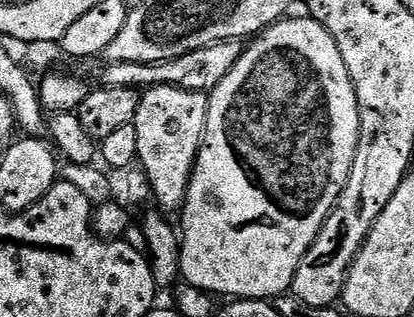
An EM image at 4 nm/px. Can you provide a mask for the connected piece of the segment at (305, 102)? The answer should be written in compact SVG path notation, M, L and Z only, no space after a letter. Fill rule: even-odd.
M311 16L292 17L285 17L263 31L251 43L253 46L249 45L245 49L238 64L234 64L230 76L226 76L226 80L222 80L222 84L218 84L215 90L211 91L208 99L208 123L204 129L204 142L200 146L200 154L196 157L196 167L192 170L192 179L188 185L182 211L184 230L182 228L180 238L179 275L194 289L205 290L208 294L229 294L227 297L232 300L241 298L275 300L287 295L292 289L294 272L302 256L306 256L318 232L324 227L324 221L335 208L336 201L339 200L340 193L350 176L350 168L354 164L360 135L360 109L356 89L350 80L350 72L346 72L346 64L342 60L342 52L338 52L338 44L334 44L328 29L315 22Z

